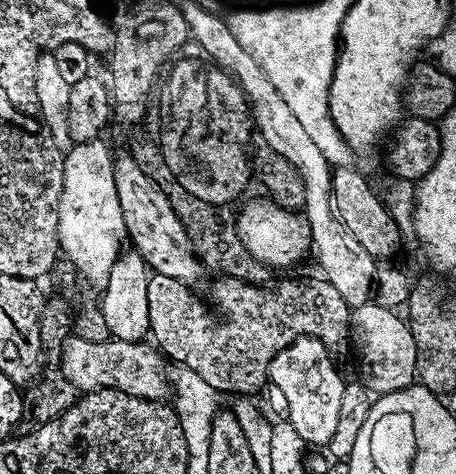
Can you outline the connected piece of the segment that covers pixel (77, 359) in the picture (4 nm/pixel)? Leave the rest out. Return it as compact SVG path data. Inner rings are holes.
M75 334L71 335L63 345L60 370L81 393L103 389L118 390L127 395L158 402L170 392L165 359L156 347L144 340L134 342L111 338L101 343L91 343Z

